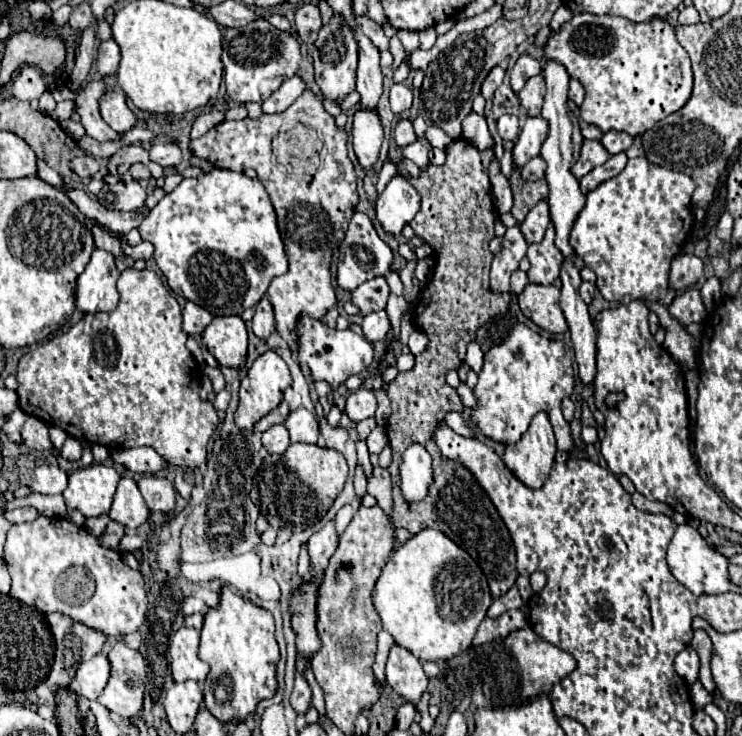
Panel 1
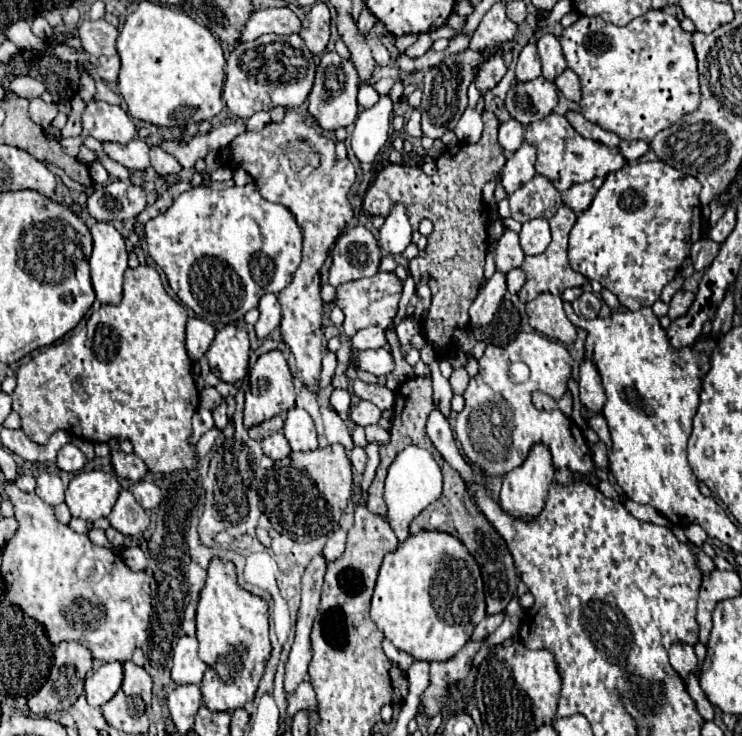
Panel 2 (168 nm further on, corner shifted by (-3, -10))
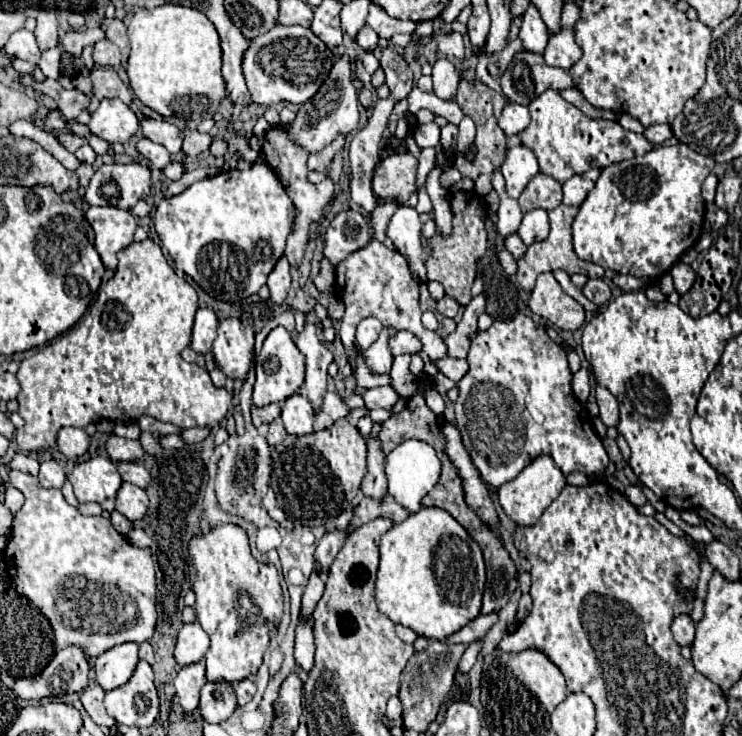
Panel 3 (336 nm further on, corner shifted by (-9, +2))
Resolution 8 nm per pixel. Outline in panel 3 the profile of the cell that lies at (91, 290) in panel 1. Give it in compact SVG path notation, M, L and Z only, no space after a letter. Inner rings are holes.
M92 206L84 212L86 220L90 222L94 236L96 236L96 250L106 268L116 268L118 264L118 250L126 248L134 240L134 232L138 228L136 218L130 210L106 206L98 208Z

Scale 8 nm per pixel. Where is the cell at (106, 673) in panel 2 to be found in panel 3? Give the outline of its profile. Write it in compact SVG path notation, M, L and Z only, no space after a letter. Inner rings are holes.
M126 642L106 650L96 658L96 680L104 690L114 690L124 686L134 674L138 664L138 644Z

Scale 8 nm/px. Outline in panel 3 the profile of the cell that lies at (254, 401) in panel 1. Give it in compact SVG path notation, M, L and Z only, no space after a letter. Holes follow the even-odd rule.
M276 326L264 340L262 352L256 356L256 384L254 384L254 406L268 406L272 402L284 402L300 390L304 384L304 360L302 352L290 338L284 326Z

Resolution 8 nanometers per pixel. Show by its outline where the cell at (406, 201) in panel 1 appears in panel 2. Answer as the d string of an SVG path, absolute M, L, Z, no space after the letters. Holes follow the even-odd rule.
M392 204L386 222L380 228L378 244L386 254L398 256L410 242L412 242L412 226L408 220L408 208L404 204Z

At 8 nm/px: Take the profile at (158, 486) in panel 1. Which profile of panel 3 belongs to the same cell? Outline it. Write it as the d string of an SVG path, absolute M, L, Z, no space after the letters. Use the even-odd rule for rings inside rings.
M118 462L118 472L124 482L136 484L140 488L148 488L148 484L150 484L148 470L144 466L140 466L138 462Z

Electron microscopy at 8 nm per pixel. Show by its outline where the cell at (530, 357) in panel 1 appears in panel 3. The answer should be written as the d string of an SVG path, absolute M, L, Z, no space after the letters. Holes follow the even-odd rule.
M516 314L506 322L494 320L488 330L480 330L472 338L472 346L468 350L466 360L470 368L466 376L456 384L456 426L462 434L462 442L476 470L480 472L486 484L500 488L502 484L514 480L522 472L522 468L526 468L542 454L554 458L556 466L562 470L564 476L572 472L582 472L590 476L602 474L606 470L610 462L608 454L598 442L592 422L586 422L582 418L582 406L578 404L572 392L572 372L566 360L566 352L542 328L536 328L532 318Z

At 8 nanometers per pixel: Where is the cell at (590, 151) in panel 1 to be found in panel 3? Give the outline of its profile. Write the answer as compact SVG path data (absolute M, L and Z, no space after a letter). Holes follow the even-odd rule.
M546 90L542 96L530 102L532 122L524 132L518 134L520 142L530 148L540 164L540 172L552 176L560 184L572 178L574 174L584 174L592 168L602 170L614 162L622 162L634 156L642 156L650 152L654 146L646 140L646 136L624 130L614 120L588 118L574 104L566 102L556 90Z

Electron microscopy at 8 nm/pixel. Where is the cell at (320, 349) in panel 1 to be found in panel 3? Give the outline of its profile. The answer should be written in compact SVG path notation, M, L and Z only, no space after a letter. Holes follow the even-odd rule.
M400 330L390 338L390 350L392 350L394 356L398 356L398 354L418 354L422 350L422 342L412 332Z

